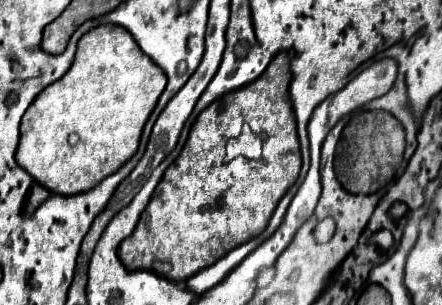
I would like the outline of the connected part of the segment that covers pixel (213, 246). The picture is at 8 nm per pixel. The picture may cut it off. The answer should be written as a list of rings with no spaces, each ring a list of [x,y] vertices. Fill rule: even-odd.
[[[278,52],[274,60],[268,64],[266,72],[258,76],[258,80],[246,84],[240,90],[234,90],[226,96],[214,100],[206,110],[196,118],[190,136],[186,140],[184,150],[176,158],[170,168],[166,168],[160,184],[154,190],[154,196],[142,218],[138,222],[138,230],[132,232],[120,246],[120,260],[128,270],[152,270],[168,280],[188,280],[202,268],[214,264],[232,248],[248,242],[250,238],[264,232],[276,204],[286,194],[286,190],[296,182],[300,172],[300,142],[296,134],[296,118],[290,102],[290,64],[286,60],[286,52]],[[250,124],[250,126],[268,126],[264,138],[264,156],[260,162],[248,162],[250,172],[226,172],[224,162],[224,146],[230,140],[232,126]]]

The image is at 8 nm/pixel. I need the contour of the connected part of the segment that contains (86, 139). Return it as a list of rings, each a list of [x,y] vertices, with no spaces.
[[[104,24],[104,26],[96,26],[92,28],[90,32],[86,32],[80,42],[78,42],[78,50],[76,50],[76,58],[70,66],[70,70],[60,78],[56,80],[54,84],[46,86],[38,96],[36,100],[30,104],[30,108],[26,110],[26,114],[22,116],[22,124],[20,124],[20,144],[18,144],[18,150],[16,150],[16,160],[18,164],[32,176],[36,178],[42,186],[46,186],[50,192],[54,194],[64,194],[64,196],[70,196],[70,194],[80,194],[80,192],[86,192],[90,188],[94,188],[96,184],[100,184],[106,176],[114,174],[128,158],[132,158],[132,154],[138,150],[138,142],[140,142],[140,134],[142,134],[142,128],[150,116],[150,112],[154,110],[160,94],[164,92],[166,88],[166,74],[138,48],[136,40],[122,28],[122,26],[114,26],[114,24]]]

